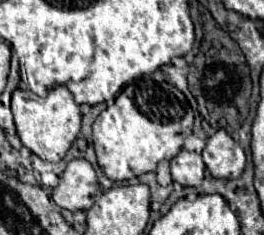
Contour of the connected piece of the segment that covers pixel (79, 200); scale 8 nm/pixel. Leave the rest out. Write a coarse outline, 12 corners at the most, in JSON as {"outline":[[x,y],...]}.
{"outline":[[71,160],[53,190],[57,206],[89,210],[99,182],[87,160]]}

